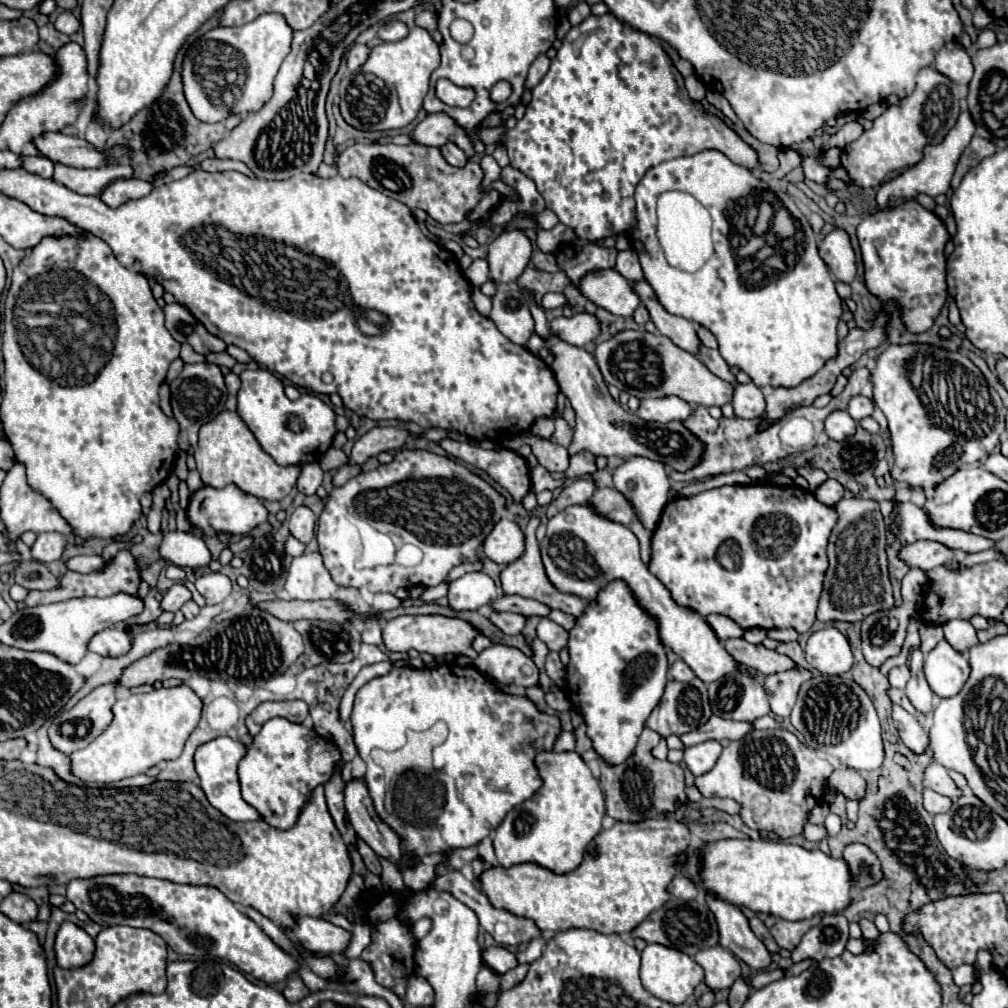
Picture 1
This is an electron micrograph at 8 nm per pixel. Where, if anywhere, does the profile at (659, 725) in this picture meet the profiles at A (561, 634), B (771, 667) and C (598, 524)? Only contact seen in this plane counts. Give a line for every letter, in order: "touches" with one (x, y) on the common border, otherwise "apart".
A: apart
B: apart
C: touches (701, 680)

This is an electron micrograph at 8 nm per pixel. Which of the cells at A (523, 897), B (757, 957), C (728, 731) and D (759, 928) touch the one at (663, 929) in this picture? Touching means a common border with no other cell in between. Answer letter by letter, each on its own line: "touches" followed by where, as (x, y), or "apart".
A: touches (649, 915)
B: touches (714, 919)
C: apart
D: apart

